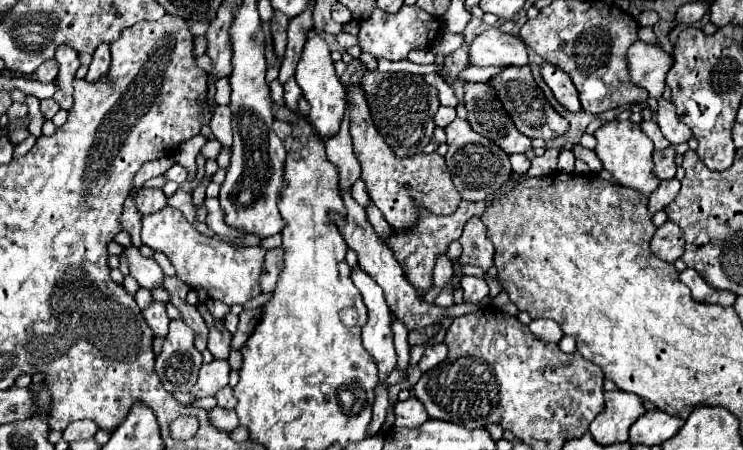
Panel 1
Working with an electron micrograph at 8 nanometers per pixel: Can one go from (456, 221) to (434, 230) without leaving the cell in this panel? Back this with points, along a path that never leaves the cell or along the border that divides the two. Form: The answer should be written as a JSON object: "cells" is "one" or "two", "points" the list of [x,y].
{"cells":"one","points":[[438,234]]}

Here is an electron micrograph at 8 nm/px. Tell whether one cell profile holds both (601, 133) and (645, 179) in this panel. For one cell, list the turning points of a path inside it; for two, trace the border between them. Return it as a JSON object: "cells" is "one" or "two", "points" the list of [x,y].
{"cells":"one","points":[[623,151],[638,171]]}

